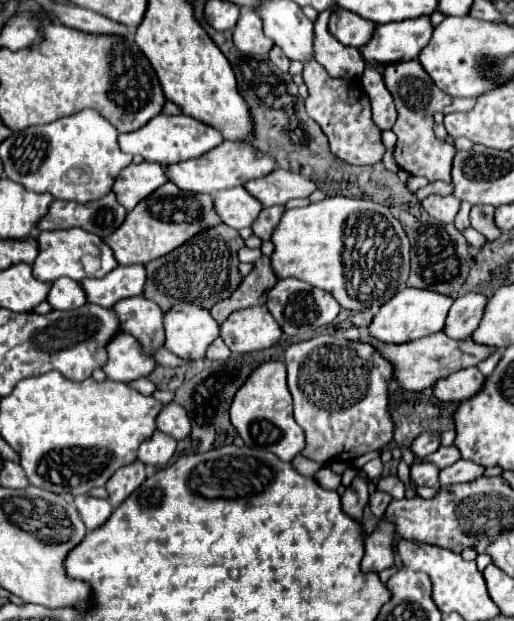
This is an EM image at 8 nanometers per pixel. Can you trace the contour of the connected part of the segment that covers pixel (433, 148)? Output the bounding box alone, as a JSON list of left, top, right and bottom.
[382,60,476,182]

